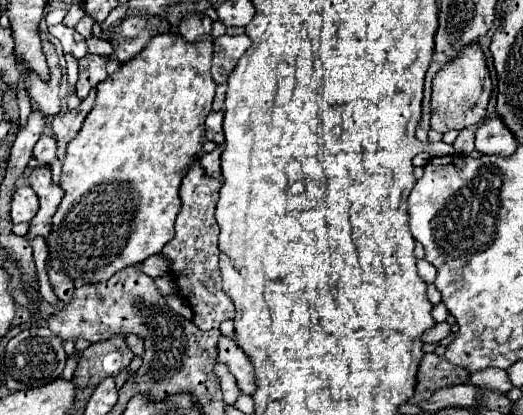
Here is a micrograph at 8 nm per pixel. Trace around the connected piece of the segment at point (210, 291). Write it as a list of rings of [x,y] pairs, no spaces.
[[[195,158],[181,182],[181,212],[175,222],[175,238],[161,250],[163,256],[171,260],[171,272],[175,274],[181,296],[189,302],[193,310],[193,322],[201,330],[219,328],[227,318],[233,318],[233,302],[221,292],[221,272],[219,272],[219,224],[215,220],[215,204],[219,200],[221,182],[213,180],[201,168],[201,162]]]

